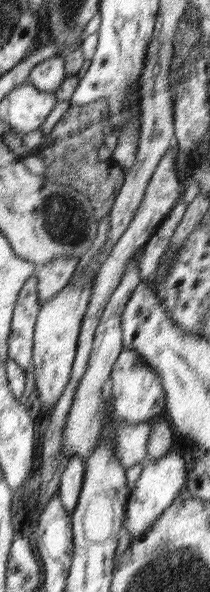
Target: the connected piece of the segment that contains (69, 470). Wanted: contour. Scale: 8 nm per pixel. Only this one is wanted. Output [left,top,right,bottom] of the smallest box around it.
[58,456,85,515]

